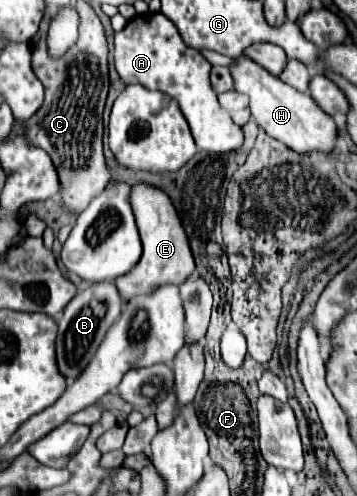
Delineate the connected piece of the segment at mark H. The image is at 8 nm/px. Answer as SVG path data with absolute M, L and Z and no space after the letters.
M246 56L238 58L238 64L230 68L234 76L234 88L246 96L250 96L250 110L252 116L258 120L258 124L266 130L268 136L274 140L286 144L298 154L306 152L332 152L334 142L338 138L338 126L332 116L322 112L316 102L310 98L310 94L302 94L294 90L292 86L286 86L282 80L266 72L262 66L252 62Z

